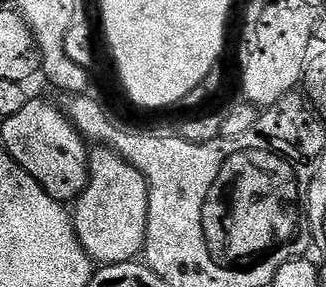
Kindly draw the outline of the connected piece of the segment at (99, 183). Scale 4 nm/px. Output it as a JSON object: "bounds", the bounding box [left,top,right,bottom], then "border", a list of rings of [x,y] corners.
{"bounds":[73,150,147,265],"border":[[[92,150],[89,155],[89,178],[87,186],[79,192],[74,200],[75,215],[73,211],[73,226],[75,237],[83,247],[88,259],[99,265],[113,263],[129,263],[136,258],[135,255],[144,250],[147,238],[147,182],[143,174],[132,167],[126,159],[120,159],[114,150]]]}

